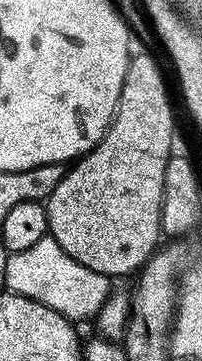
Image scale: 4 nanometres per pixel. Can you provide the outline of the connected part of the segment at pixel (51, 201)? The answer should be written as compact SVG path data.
M131 54L124 77L118 108L102 140L94 150L82 156L69 168L70 172L55 182L52 193L44 200L48 235L59 243L64 253L75 258L80 265L109 277L141 272L155 251L159 250L158 238L163 238L162 194L164 169L174 147L174 111L170 108L170 95L162 80L162 71L150 55Z

